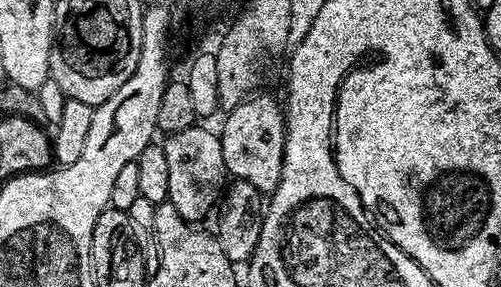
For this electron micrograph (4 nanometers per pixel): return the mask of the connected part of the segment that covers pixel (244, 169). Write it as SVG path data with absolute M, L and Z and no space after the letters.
M250 95L239 106L228 109L225 125L219 128L225 171L230 177L246 180L262 194L272 193L281 180L285 157L285 110L273 96Z

